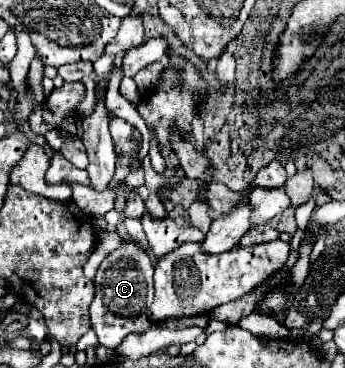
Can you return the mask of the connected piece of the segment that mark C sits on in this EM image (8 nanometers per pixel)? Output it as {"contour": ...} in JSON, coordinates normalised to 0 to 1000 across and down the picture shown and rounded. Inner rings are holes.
{"contour":[[[359,649],[342,677],[330,677],[301,698],[272,753],[278,807],[261,823],[261,872],[267,872],[267,894],[284,910],[290,938],[313,948],[336,948],[365,910],[429,899],[441,889],[441,878],[423,861],[429,829],[441,829],[446,813],[441,747],[446,747],[441,698],[388,649]]]}

